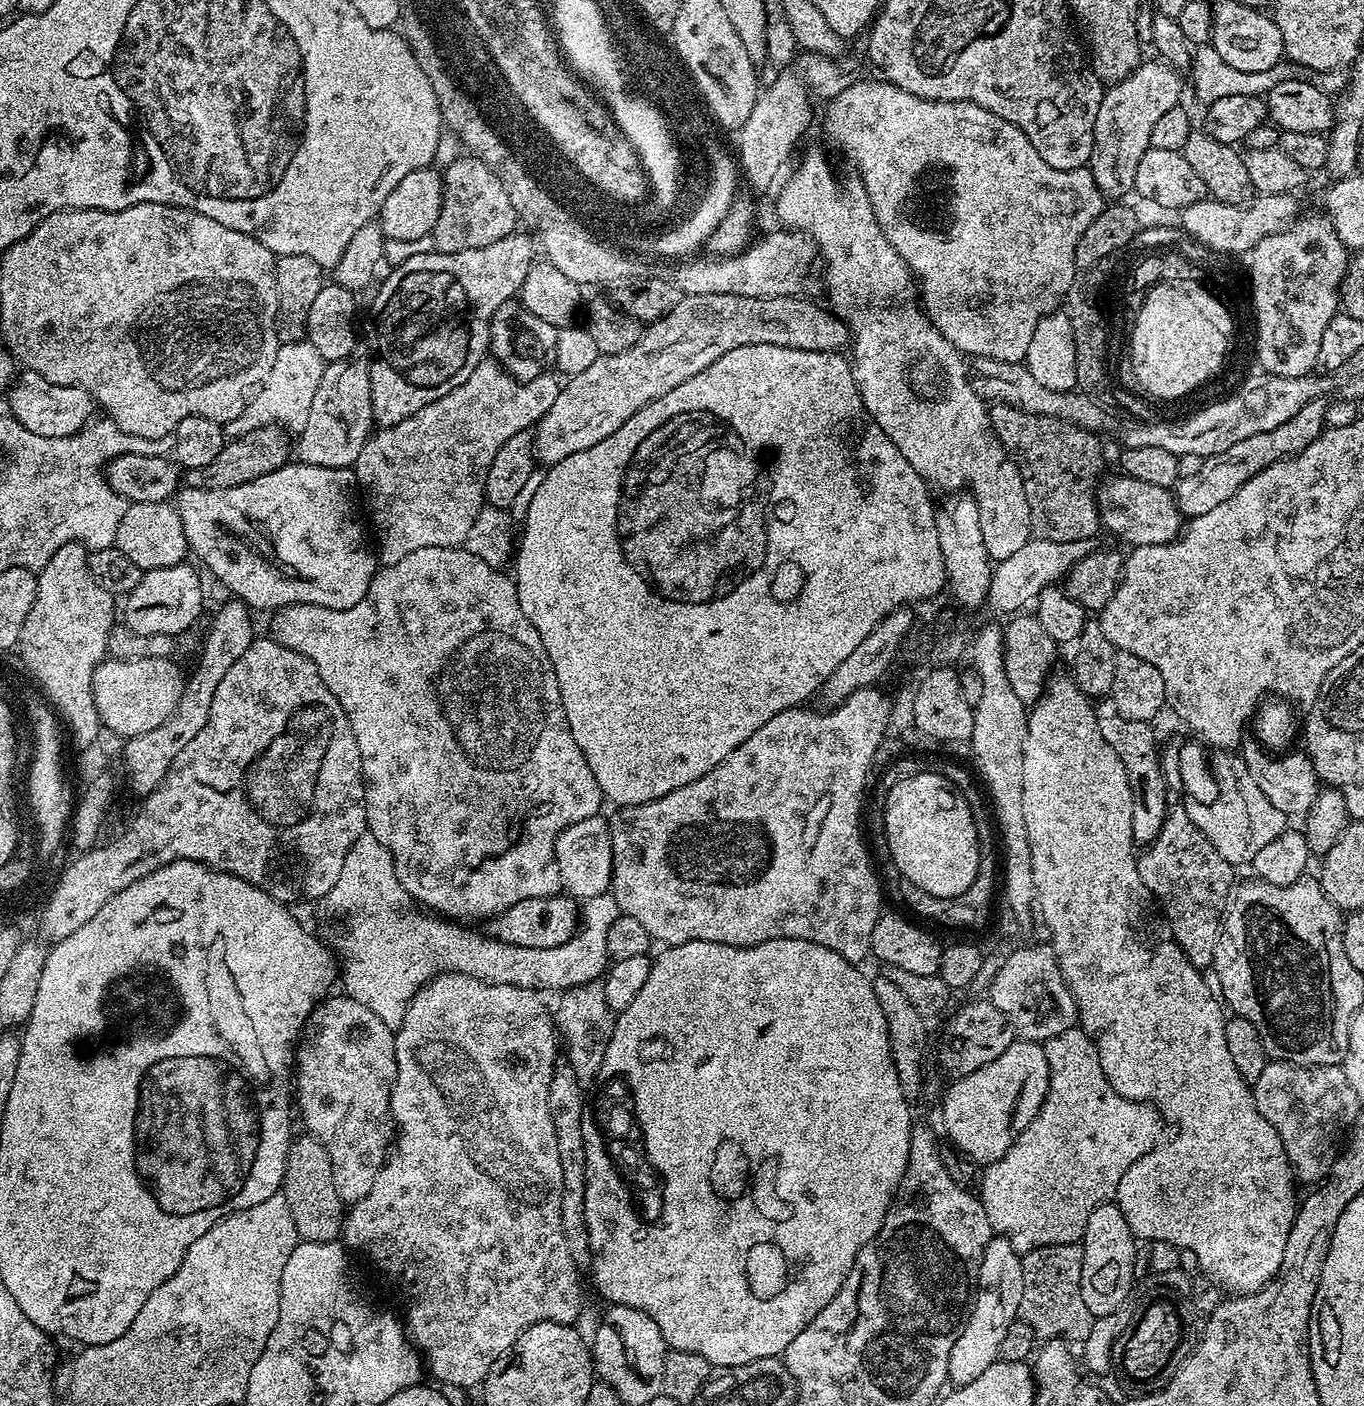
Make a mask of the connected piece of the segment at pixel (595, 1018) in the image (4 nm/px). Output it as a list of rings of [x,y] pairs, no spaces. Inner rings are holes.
[[[593,982],[591,984],[583,984],[582,986],[574,986],[573,988],[565,987],[563,991],[564,993],[561,994],[560,1001],[557,1002],[556,1008],[554,1004],[554,1024],[555,1024],[555,1027],[558,1029],[559,1035],[562,1037],[563,1051],[564,1051],[564,1048],[566,1051],[568,1051],[568,1056],[566,1056],[566,1063],[570,1067],[572,1067],[572,1069],[574,1070],[574,1074],[578,1078],[578,1082],[580,1084],[588,1086],[588,1085],[591,1085],[590,1082],[592,1079],[595,1081],[597,1077],[599,1077],[600,1075],[600,1067],[602,1066],[602,1062],[606,1058],[606,1046],[610,1046],[610,1038],[614,1034],[614,1026],[616,1025],[616,1016],[610,1010],[610,1006],[606,1002],[606,994],[604,993],[603,983]]]

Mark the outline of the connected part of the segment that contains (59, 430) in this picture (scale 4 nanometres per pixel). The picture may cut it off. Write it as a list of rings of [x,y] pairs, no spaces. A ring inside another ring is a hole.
[[[21,371],[12,381],[11,388],[6,393],[7,411],[30,434],[42,434],[42,438],[66,438],[80,431],[93,419],[94,401],[86,390],[74,386],[62,386],[54,382],[46,382],[42,374]]]

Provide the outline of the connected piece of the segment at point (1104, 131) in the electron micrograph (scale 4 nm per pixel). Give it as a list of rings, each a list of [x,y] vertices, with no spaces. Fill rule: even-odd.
[[[1141,63],[1125,80],[1111,85],[1098,106],[1090,171],[1105,198],[1124,198],[1127,192],[1131,193],[1135,189],[1134,174],[1138,174],[1138,162],[1142,162],[1142,154],[1152,147],[1150,134],[1154,134],[1158,118],[1162,118],[1166,110],[1181,103],[1181,73],[1169,64],[1155,63]]]

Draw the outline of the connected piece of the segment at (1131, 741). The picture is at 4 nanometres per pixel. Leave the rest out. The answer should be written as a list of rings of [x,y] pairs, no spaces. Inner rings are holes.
[[[1100,698],[1094,704],[1098,730],[1102,730],[1102,738],[1110,742],[1110,750],[1118,754],[1122,766],[1126,770],[1126,778],[1130,782],[1132,795],[1132,839],[1137,845],[1147,846],[1162,828],[1170,807],[1170,789],[1165,784],[1163,771],[1160,768],[1161,753],[1156,748],[1156,736],[1152,733],[1153,725],[1147,720],[1131,720],[1123,716],[1114,706],[1111,698]]]

